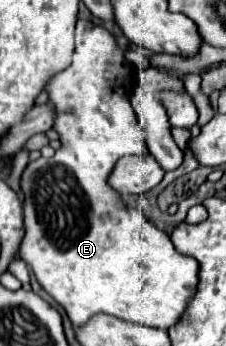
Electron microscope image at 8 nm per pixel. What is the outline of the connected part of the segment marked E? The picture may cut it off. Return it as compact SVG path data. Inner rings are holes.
M77 21L77 29L75 29L75 55L73 61L67 69L59 71L49 83L47 83L47 91L49 91L49 101L55 105L57 109L57 121L53 125L53 129L57 129L57 133L61 135L63 141L63 151L65 153L55 153L51 159L45 161L37 161L39 169L25 169L21 175L21 191L23 191L23 215L25 215L25 239L19 247L19 257L31 267L31 271L35 273L35 279L39 281L39 285L65 309L67 317L71 319L73 325L83 325L85 321L89 321L89 317L93 317L95 313L109 313L115 315L119 319L131 321L131 323L139 323L139 325L147 325L147 327L157 327L157 329L169 329L173 325L173 321L181 319L183 311L187 309L189 299L193 297L195 289L197 289L197 271L199 265L197 261L189 261L185 255L177 253L177 249L173 247L169 235L165 231L159 231L153 223L149 223L147 217L143 217L143 213L139 209L123 209L117 203L117 193L115 189L109 187L107 177L113 171L113 165L117 163L117 159L121 159L123 155L137 155L137 153L147 153L147 145L143 139L141 129L137 127L135 121L135 111L127 99L127 83L133 79L131 77L131 69L127 65L127 61L123 59L121 51L115 45L113 35L101 27L101 25L93 25L91 21Z

